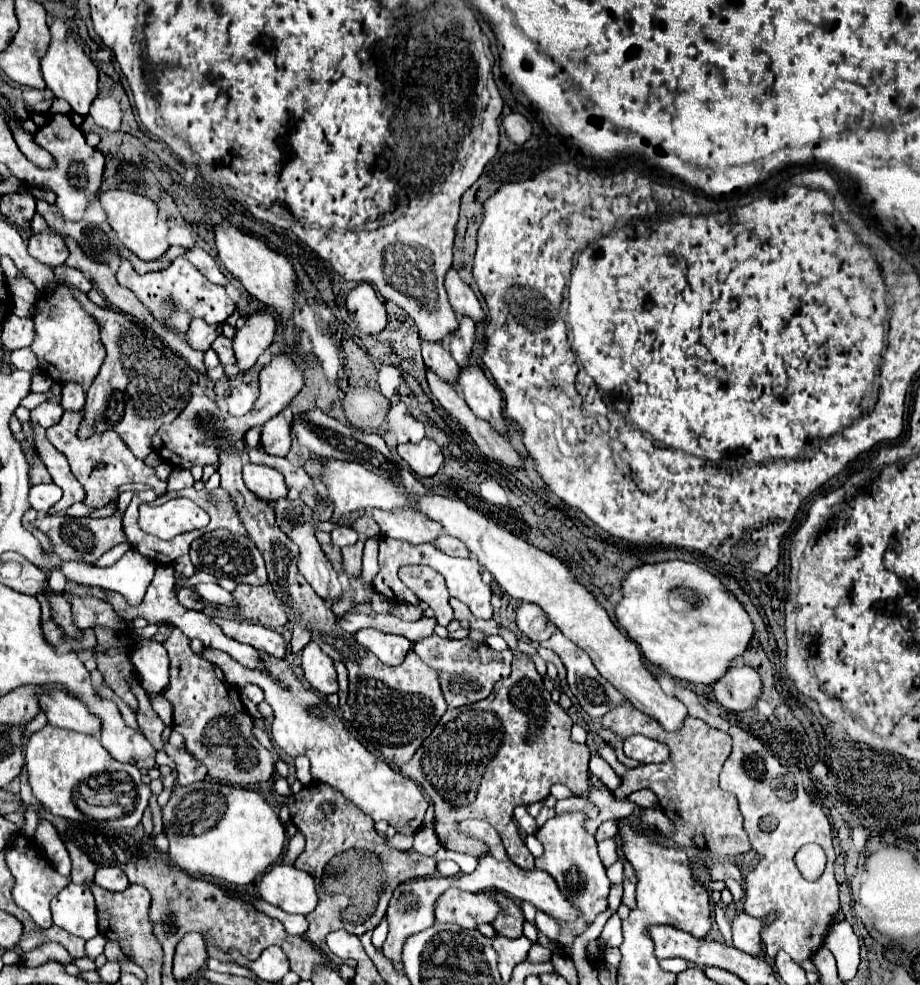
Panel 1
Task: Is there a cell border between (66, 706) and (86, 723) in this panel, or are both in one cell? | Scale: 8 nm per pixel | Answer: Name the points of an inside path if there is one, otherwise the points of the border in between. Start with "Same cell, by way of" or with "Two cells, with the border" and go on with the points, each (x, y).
Same cell, by way of (76, 713)

